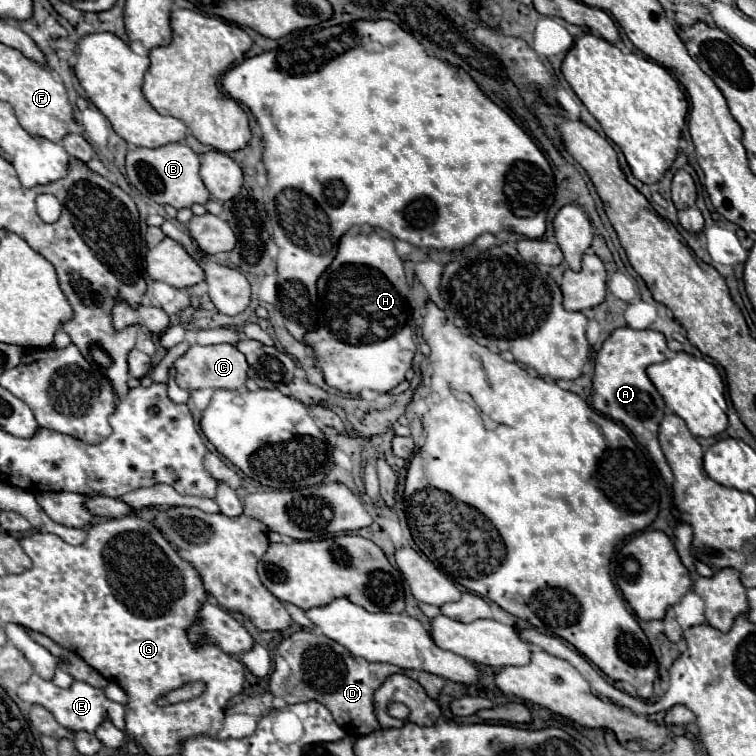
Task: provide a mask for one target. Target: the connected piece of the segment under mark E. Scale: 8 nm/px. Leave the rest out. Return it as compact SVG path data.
M33 675L25 685L19 687L19 697L27 703L37 703L37 705L43 705L47 707L57 721L61 721L61 725L65 725L67 729L71 731L87 731L87 733L95 733L95 729L111 715L111 723L125 731L125 713L127 713L127 705L121 705L121 703L115 703L111 701L103 689L97 689L93 685L87 685L87 683L81 683L81 681L75 681L69 689L59 689L57 685L53 685L51 681L45 681L37 675Z

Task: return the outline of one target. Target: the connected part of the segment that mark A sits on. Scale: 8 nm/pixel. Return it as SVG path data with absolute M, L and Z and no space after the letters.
M621 327L615 329L603 343L597 359L595 359L595 375L593 375L593 409L601 415L623 423L635 439L649 451L653 463L657 465L663 481L667 483L669 497L673 497L673 473L665 461L665 455L657 441L657 429L665 415L665 401L647 377L647 367L653 363L661 363L667 359L667 341L665 335L653 329L631 329Z

